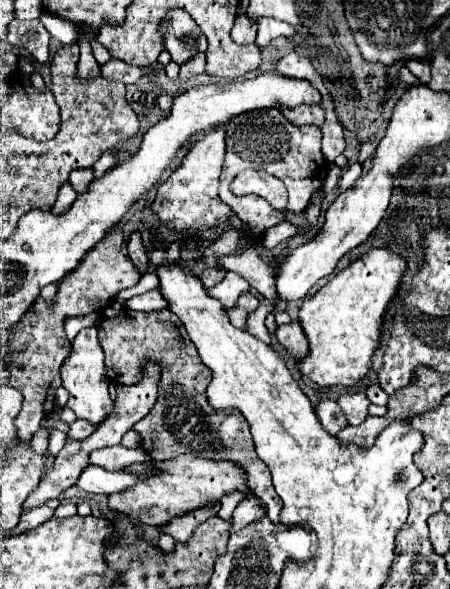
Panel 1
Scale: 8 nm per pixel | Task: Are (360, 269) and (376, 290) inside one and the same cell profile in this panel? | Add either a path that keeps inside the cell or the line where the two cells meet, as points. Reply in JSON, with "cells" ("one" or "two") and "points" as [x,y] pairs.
{"cells":"one","points":[[366,281]]}

